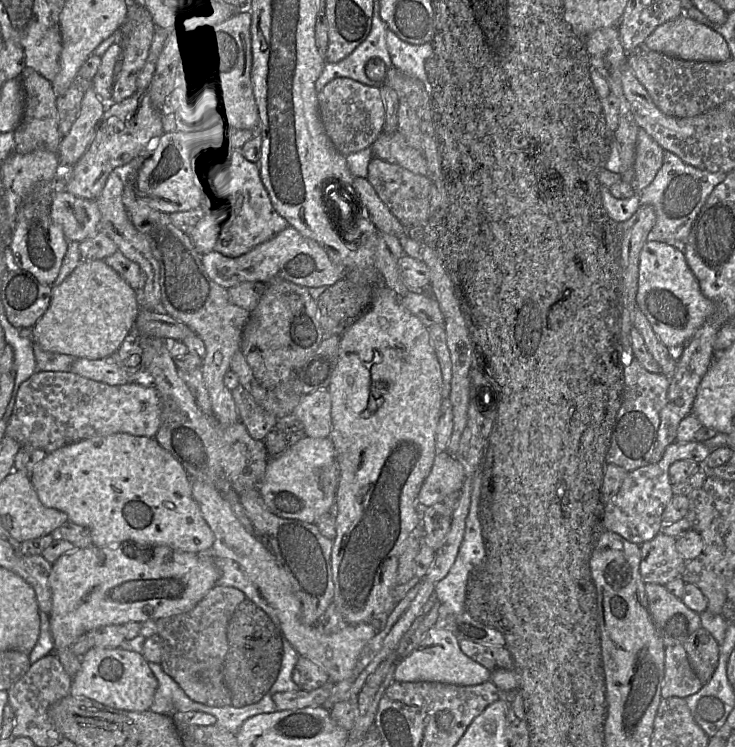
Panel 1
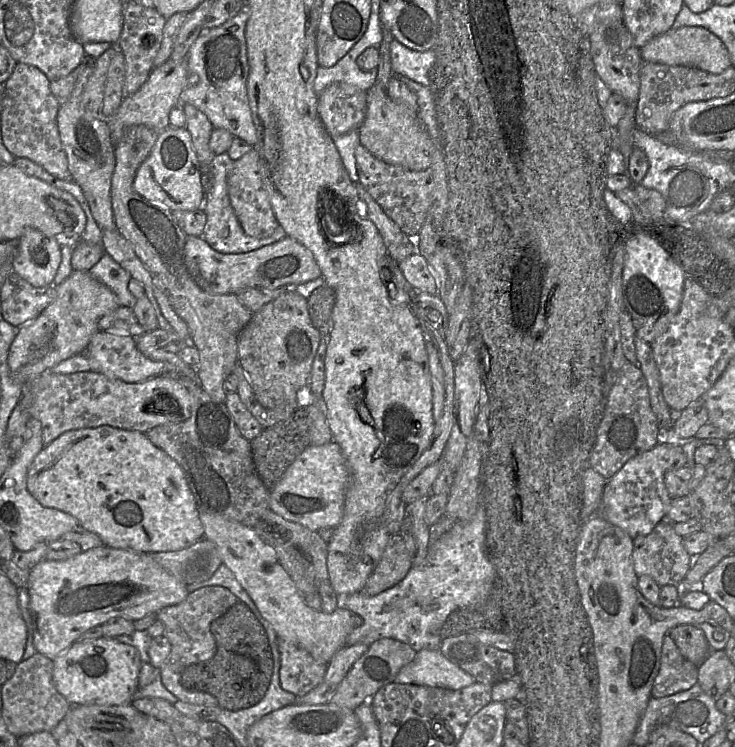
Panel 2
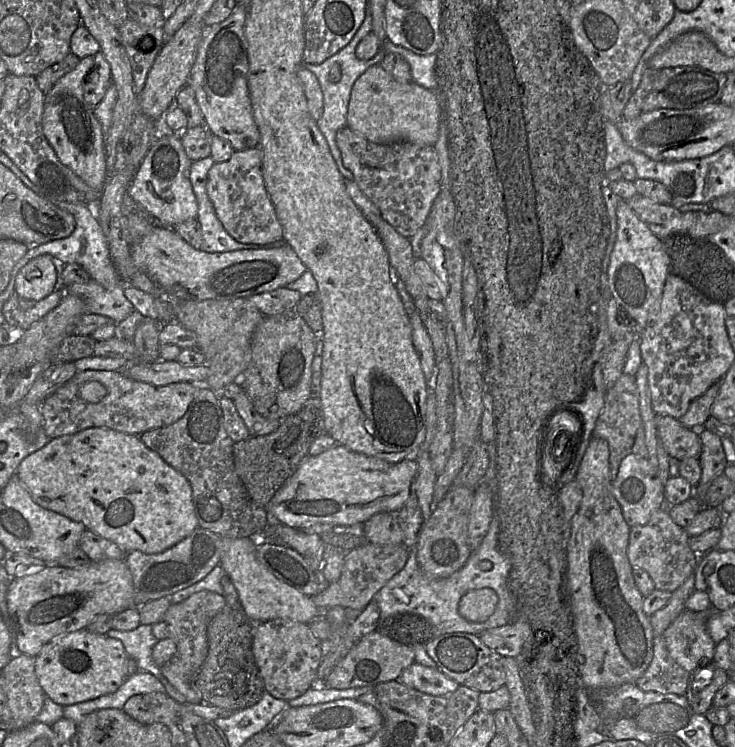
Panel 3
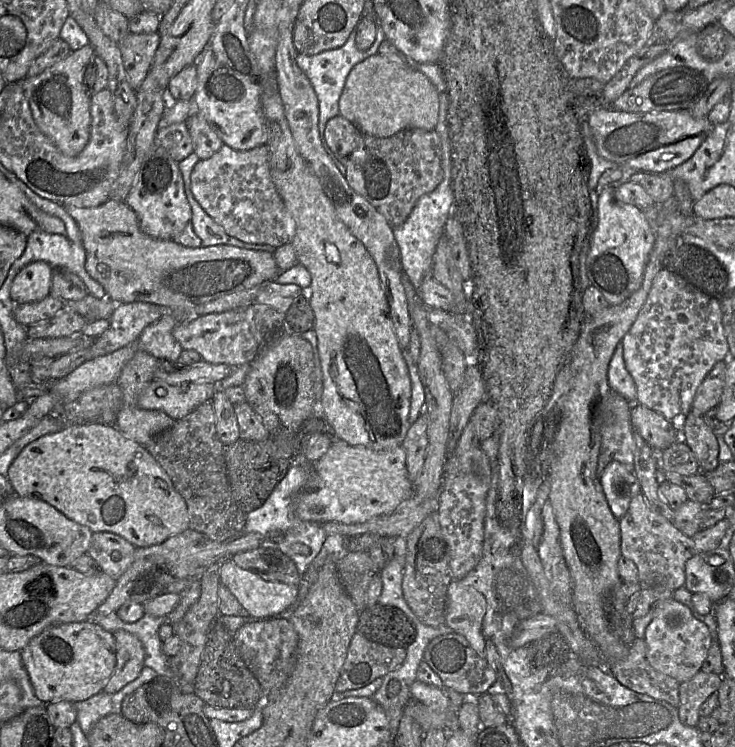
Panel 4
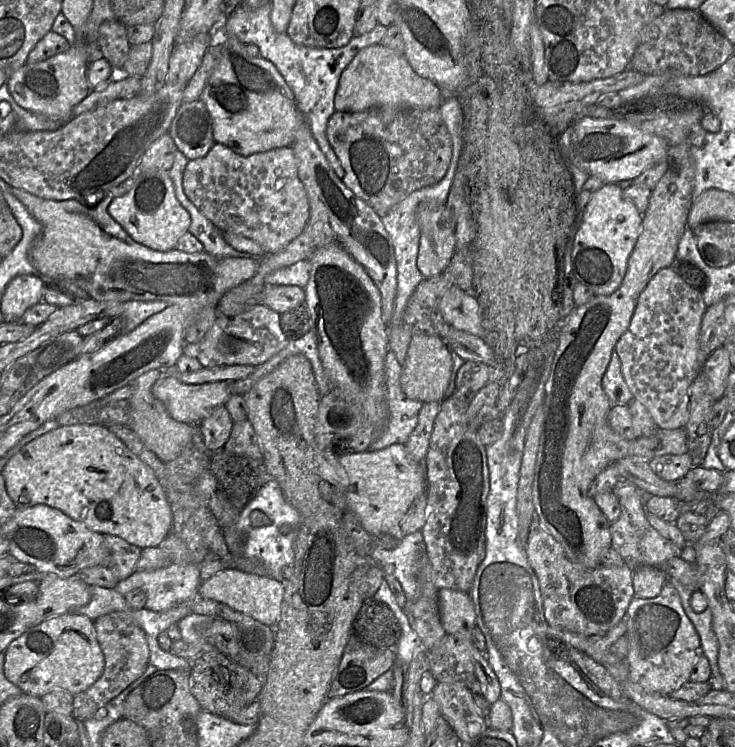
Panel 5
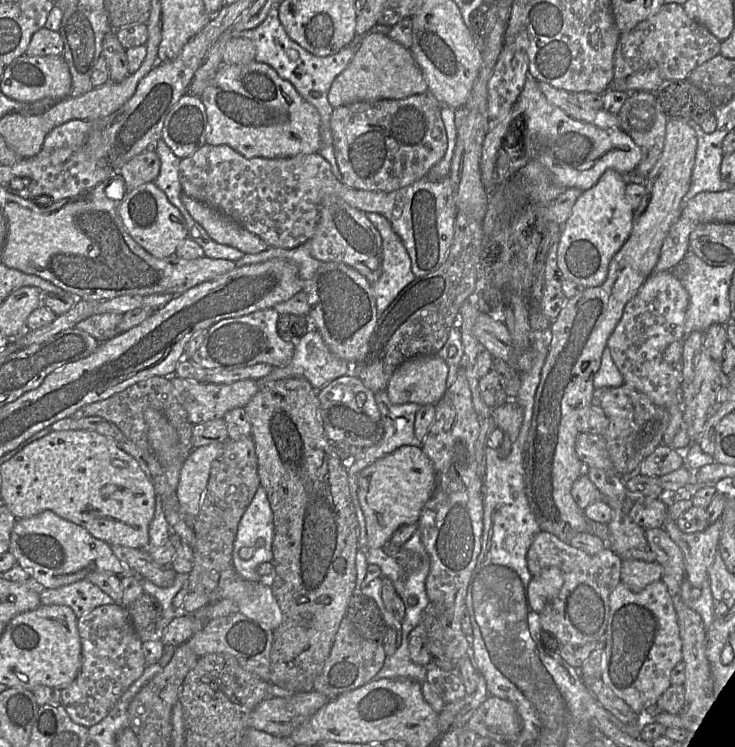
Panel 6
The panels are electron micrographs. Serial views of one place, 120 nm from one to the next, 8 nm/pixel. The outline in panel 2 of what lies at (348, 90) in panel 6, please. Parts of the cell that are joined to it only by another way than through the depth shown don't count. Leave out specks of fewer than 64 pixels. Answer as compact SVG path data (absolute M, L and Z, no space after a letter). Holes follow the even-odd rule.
M377 83L367 90L366 116L358 134L360 144L387 163L412 171L423 171L431 167L435 143L419 120L418 112L393 101L387 88Z

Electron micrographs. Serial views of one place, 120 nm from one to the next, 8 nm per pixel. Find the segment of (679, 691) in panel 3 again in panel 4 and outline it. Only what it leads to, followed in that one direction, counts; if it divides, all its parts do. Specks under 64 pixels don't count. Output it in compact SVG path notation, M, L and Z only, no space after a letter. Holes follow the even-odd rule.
M644 637L636 638L630 653L607 670L625 687L679 707L678 681L655 670L646 657Z

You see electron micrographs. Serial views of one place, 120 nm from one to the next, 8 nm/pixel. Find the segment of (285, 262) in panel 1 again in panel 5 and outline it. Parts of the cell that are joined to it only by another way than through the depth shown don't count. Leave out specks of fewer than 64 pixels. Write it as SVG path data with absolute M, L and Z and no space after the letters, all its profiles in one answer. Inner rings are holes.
M10 187L10 192L27 208L30 214L41 224L42 230L40 235L34 240L31 249L29 251L29 259L31 264L43 275L48 276L57 280L69 281L80 289L86 291L89 295L89 298L98 300L98 301L164 301L169 305L177 305L181 309L186 309L187 314L189 315L189 323L185 330L185 343L197 343L203 339L209 329L212 327L216 317L218 316L217 302L226 292L238 287L242 283L251 279L257 269L259 262L255 259L250 258L237 258L237 257L226 257L226 258L217 258L209 253L203 251L200 253L186 253L183 251L177 250L174 248L166 252L160 252L152 250L136 241L134 241L122 228L122 226L117 223L115 219L109 214L108 208L114 199L120 198L123 195L121 194L112 194L112 191L105 193L104 197L100 202L94 206L88 206L82 204L76 200L65 200L65 201L54 201L54 200L45 200L34 194L28 193L22 189Z

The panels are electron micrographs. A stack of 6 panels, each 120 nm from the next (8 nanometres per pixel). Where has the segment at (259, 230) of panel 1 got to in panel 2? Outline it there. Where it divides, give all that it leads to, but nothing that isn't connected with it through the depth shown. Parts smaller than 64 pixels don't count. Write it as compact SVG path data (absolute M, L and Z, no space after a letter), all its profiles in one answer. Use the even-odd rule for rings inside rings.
M227 152L215 155L211 165L211 175L208 180L205 180L204 201L202 205L202 210L206 215L206 224L202 237L211 248L223 254L250 252L265 245L278 242L287 236L280 225L266 238L252 237L244 232L231 206L227 189L227 173L231 169L233 162Z

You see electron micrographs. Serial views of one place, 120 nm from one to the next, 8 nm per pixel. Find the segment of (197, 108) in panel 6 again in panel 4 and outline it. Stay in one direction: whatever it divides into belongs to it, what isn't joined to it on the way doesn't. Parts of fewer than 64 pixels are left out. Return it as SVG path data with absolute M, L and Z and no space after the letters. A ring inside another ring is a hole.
M199 112L191 115L184 124L191 136L194 154L200 160L211 158L223 146L221 139Z

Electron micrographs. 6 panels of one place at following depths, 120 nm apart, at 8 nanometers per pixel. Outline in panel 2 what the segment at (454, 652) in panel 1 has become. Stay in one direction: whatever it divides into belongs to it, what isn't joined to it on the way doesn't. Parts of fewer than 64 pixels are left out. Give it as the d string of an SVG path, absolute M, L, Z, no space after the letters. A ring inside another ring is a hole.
M439 649L418 651L415 658L398 672L394 681L451 690L459 690L476 682L473 676L448 660Z

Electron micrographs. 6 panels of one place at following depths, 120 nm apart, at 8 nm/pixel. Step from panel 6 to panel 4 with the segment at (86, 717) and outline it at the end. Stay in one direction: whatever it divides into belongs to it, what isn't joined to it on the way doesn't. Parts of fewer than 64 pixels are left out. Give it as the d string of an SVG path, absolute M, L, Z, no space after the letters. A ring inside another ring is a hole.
M125 630L112 633L116 643L116 665L104 687L104 693L116 693L138 677L145 667L145 650L141 641Z

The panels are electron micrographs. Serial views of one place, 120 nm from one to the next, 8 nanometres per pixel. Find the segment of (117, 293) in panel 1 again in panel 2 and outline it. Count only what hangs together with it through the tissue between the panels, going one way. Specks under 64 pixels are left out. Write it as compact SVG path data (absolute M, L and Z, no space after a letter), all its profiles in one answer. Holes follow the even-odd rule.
M88 271L73 272L59 286L56 287L56 298L42 313L19 327L18 333L8 351L8 366L13 378L22 383L30 382L60 362L75 356L85 354L93 335L99 331L99 319L116 310L119 306L115 293L102 282L93 278Z

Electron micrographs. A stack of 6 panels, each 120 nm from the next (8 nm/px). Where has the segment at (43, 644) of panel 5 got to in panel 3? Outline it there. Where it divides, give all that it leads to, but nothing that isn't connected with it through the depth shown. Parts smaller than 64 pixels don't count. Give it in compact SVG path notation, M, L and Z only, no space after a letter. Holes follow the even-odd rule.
M88 629L54 638L35 657L35 674L47 698L60 706L111 694L127 680L128 654L118 639Z

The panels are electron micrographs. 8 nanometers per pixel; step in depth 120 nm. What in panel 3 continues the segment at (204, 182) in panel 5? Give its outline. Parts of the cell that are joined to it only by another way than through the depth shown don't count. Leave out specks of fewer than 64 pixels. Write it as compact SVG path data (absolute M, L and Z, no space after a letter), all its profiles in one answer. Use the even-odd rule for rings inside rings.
M259 146L244 151L235 151L228 160L215 163L208 172L207 194L218 219L236 241L243 244L267 244L283 238L282 226L264 183L262 150Z

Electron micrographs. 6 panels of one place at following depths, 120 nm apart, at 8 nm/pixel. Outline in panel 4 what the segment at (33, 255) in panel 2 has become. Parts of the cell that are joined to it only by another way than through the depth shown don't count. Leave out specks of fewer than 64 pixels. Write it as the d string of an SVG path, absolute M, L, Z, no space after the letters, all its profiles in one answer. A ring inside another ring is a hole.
M44 261L27 264L13 279L10 296L14 304L32 303L50 294L54 268Z

